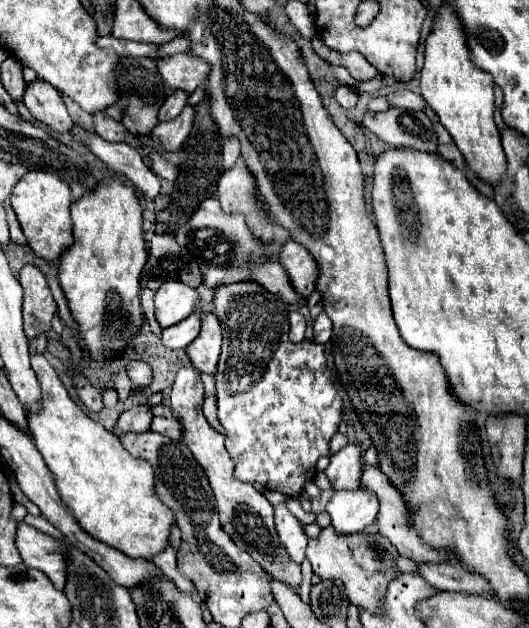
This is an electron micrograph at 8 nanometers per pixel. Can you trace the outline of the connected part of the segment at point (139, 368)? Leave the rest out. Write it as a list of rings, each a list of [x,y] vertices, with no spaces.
[[[130,361],[126,371],[134,383],[134,389],[146,389],[152,383],[152,369],[146,361]]]

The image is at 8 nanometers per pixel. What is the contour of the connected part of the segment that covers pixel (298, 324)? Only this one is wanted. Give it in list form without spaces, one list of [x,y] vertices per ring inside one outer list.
[[[298,311],[290,313],[290,339],[292,339],[292,343],[304,341],[304,331],[306,331],[304,315],[298,313]]]

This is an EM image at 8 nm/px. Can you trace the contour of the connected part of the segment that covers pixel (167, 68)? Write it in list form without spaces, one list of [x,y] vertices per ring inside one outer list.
[[[178,53],[172,57],[166,57],[158,63],[158,71],[162,79],[172,85],[174,89],[184,89],[192,93],[198,85],[202,85],[208,77],[210,63],[204,59],[198,59],[192,53]]]

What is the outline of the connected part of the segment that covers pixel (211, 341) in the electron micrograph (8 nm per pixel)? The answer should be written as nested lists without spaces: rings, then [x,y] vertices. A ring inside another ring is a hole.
[[[208,313],[202,319],[202,331],[200,331],[198,339],[194,339],[186,351],[188,351],[192,365],[200,373],[214,375],[216,365],[218,365],[218,357],[220,357],[220,345],[222,345],[220,323],[214,313]]]

